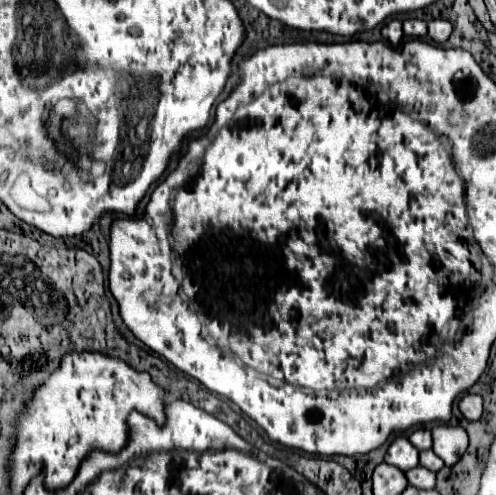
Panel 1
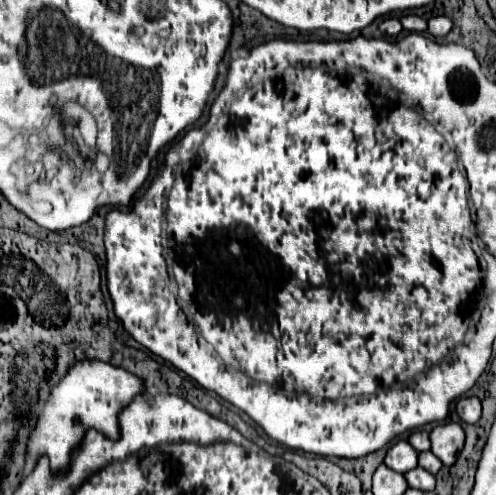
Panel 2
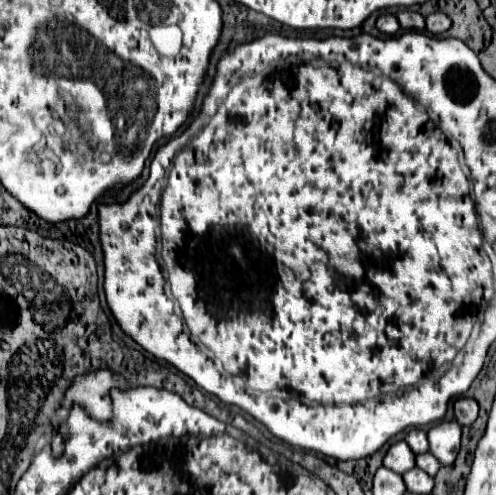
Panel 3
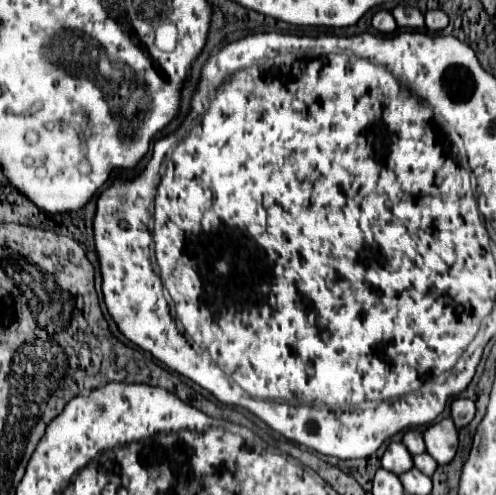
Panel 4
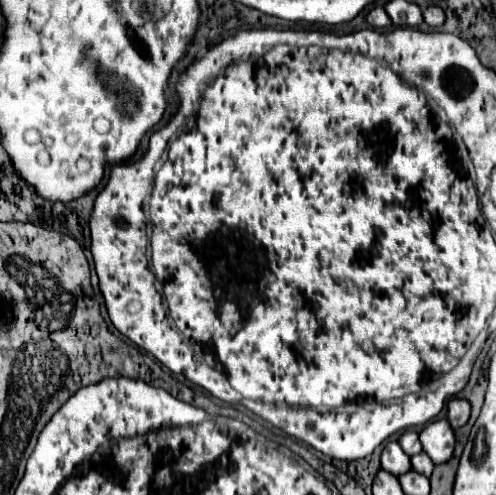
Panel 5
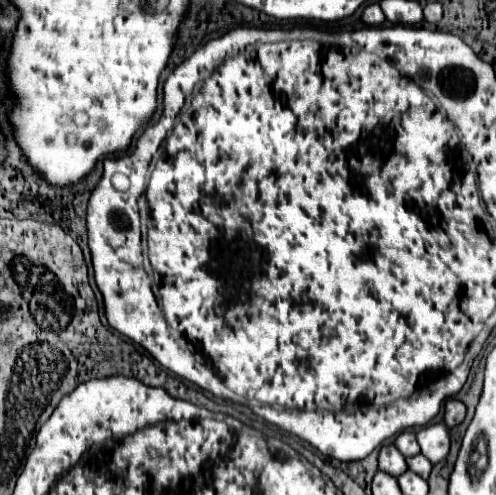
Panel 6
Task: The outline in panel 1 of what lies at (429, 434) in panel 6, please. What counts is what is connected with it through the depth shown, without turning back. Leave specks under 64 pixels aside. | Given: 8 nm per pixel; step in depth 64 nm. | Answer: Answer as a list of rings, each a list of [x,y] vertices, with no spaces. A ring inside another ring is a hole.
[[[438,424],[432,428],[432,450],[444,460],[446,466],[456,464],[468,448],[468,434],[462,426]]]

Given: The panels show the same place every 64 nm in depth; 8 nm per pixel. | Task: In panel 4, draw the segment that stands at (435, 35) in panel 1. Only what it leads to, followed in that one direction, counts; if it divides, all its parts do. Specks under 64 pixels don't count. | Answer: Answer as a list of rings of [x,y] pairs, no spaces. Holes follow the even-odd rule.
[[[432,10],[432,12],[426,12],[424,14],[426,18],[426,28],[432,30],[432,32],[438,32],[438,30],[444,30],[448,26],[448,16],[442,12],[442,10]]]

